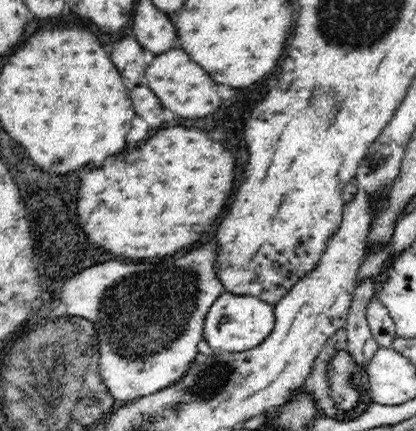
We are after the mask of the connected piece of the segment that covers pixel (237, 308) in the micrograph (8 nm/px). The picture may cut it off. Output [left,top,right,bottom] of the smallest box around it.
[204,291,275,353]

